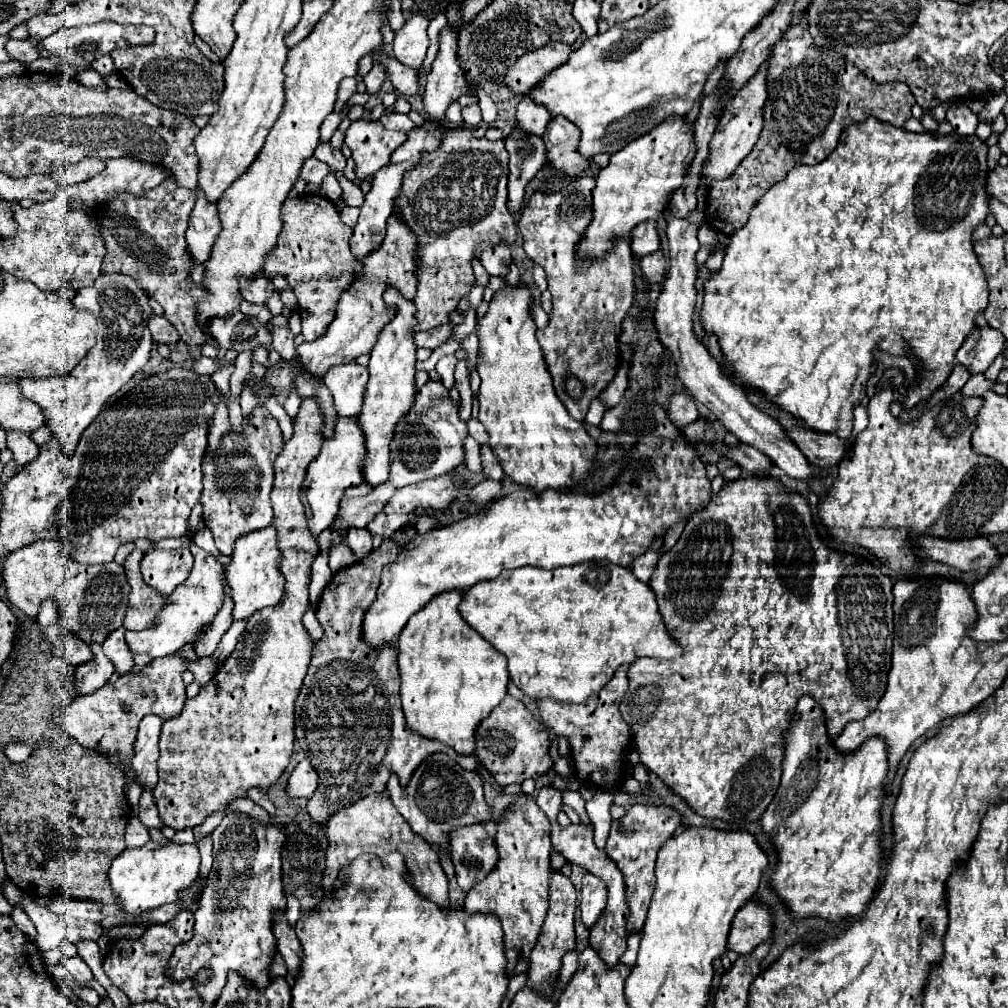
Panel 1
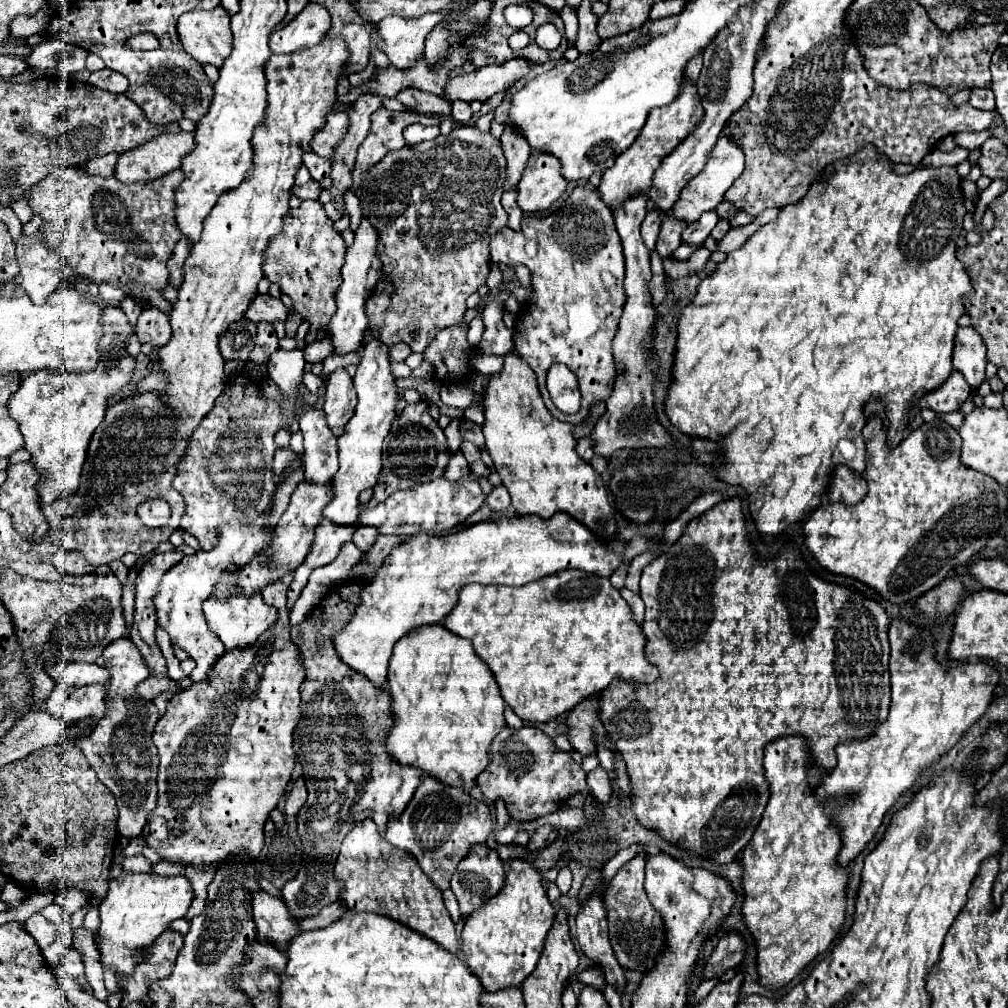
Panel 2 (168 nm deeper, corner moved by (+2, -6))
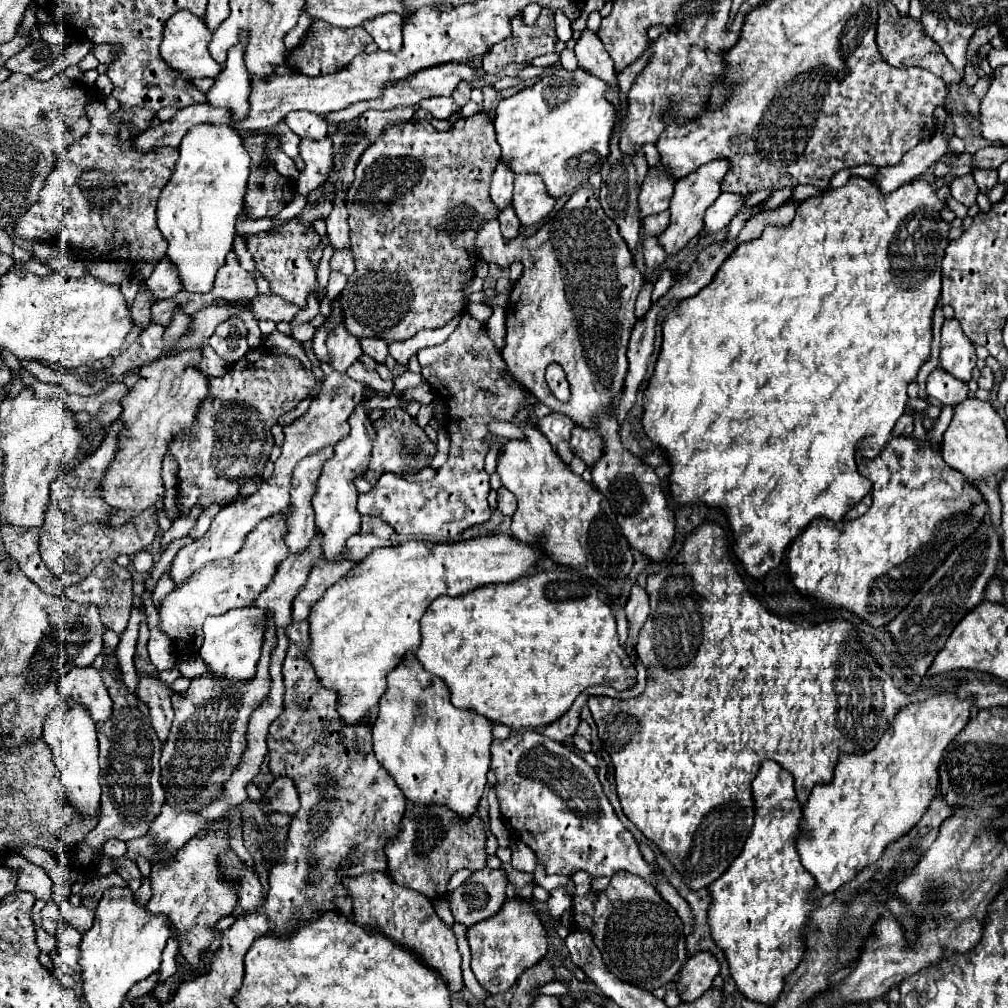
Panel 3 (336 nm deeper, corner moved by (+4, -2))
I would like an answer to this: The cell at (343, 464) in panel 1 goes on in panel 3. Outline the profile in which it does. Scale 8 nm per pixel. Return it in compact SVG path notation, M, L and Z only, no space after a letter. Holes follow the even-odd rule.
M283 511L263 519L263 523L259 523L259 527L247 535L243 551L231 559L219 559L205 565L161 601L161 627L171 637L177 655L199 651L199 641L203 639L203 621L207 615L221 615L235 607L247 607L269 587L279 563L289 555L287 545L283 543L283 535L287 533L287 515L289 511Z

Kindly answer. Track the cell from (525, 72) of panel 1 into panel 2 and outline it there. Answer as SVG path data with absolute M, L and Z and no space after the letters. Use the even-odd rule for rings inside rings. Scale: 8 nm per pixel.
M511 59L509 63L489 65L475 69L465 75L449 77L445 85L445 99L449 101L485 101L495 93L501 93L503 87L511 81L519 81L531 71L533 63L525 59Z

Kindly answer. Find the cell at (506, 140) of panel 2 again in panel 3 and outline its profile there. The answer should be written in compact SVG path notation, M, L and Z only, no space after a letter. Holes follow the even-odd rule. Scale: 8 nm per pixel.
M499 161L497 169L493 173L493 181L491 181L491 199L499 209L503 209L511 203L513 181L515 181L515 173L511 171L511 167L507 167L503 161Z

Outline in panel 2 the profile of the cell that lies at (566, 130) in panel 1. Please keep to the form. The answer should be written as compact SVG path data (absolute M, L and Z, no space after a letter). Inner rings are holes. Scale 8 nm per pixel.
M531 153L519 185L517 203L525 213L547 211L567 189L565 179L561 179L557 159L537 153Z

